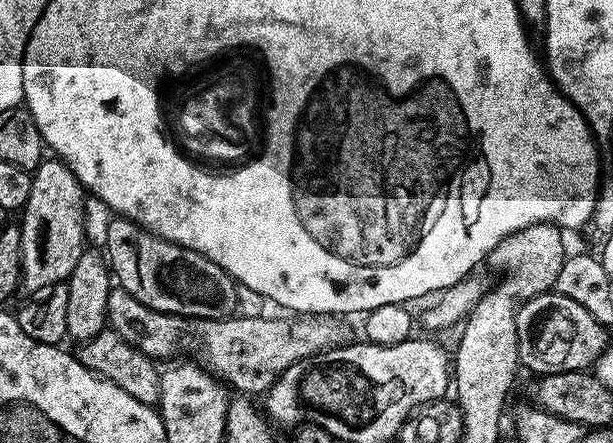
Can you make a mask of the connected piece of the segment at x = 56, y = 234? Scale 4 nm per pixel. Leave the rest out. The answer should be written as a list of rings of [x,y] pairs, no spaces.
[[[56,157],[42,158],[32,172],[31,193],[27,205],[19,212],[21,229],[21,281],[20,290],[32,293],[47,285],[55,285],[68,280],[69,274],[79,265],[79,257],[87,250],[85,243],[85,199],[87,192],[81,182],[71,173],[71,169]]]

